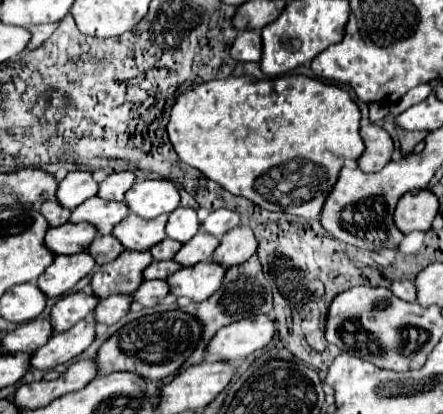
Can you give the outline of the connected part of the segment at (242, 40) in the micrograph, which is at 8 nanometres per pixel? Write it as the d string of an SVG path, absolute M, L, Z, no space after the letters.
M244 30L232 44L230 56L236 62L260 62L262 38L254 30Z

